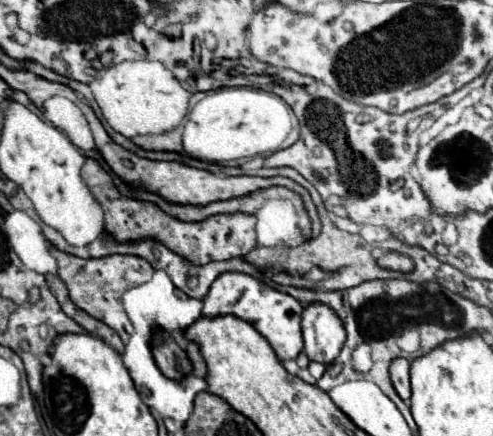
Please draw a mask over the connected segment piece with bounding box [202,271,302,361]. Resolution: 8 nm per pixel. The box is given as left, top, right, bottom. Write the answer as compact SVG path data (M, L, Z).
M222 273L210 287L210 293L204 297L204 309L202 311L214 311L214 315L238 315L240 319L252 323L272 345L278 359L296 359L302 351L302 331L300 331L300 317L302 317L302 305L290 297L288 293L282 293L264 281L246 275L246 273Z

